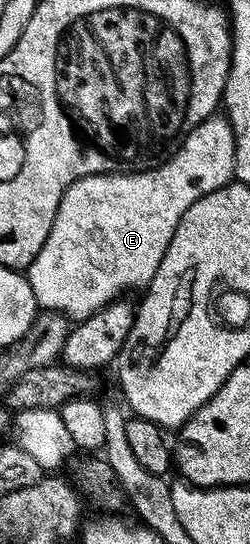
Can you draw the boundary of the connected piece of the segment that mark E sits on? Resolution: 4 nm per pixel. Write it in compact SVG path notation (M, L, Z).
M215 113L200 125L196 125L196 129L192 129L192 133L188 133L188 137L182 142L177 153L167 163L161 163L159 167L153 167L150 171L135 169L129 173L89 175L83 179L78 179L64 193L64 197L60 201L60 209L56 209L56 221L52 221L52 229L48 233L48 241L44 241L40 253L36 253L36 257L24 271L27 281L31 283L32 292L35 294L39 308L42 311L57 311L59 315L64 315L71 321L81 321L92 317L97 311L114 302L115 299L123 298L127 293L130 293L126 291L132 290L133 287L138 287L138 289L145 288L146 284L152 281L156 269L160 269L160 261L164 261L164 253L168 249L168 241L172 241L172 233L176 233L176 225L180 225L180 217L184 217L184 213L188 213L188 209L193 203L200 201L200 197L220 189L225 183L231 182L233 179L234 130L230 128L230 120L222 113Z

